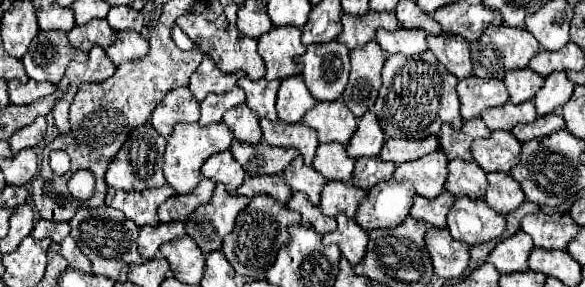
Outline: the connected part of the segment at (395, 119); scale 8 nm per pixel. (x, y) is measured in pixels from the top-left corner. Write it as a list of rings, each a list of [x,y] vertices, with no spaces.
[[[425,51],[421,55],[389,55],[383,69],[383,85],[375,101],[375,115],[385,137],[401,139],[425,139],[437,135],[443,123],[449,123],[453,129],[461,129],[463,117],[459,113],[457,87],[459,79],[451,75],[439,59]]]

